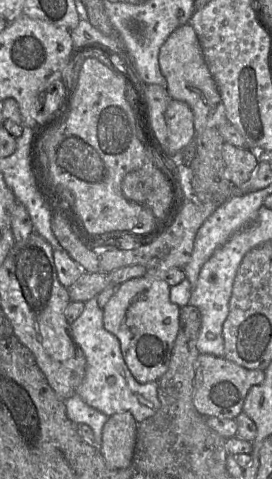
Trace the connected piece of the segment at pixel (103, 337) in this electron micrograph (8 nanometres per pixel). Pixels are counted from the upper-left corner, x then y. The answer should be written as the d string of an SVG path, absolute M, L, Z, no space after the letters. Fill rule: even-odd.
M96 297L84 303L82 313L70 324L70 331L86 358L85 376L76 393L87 405L108 417L130 412L138 424L158 411L158 381L140 384L135 380L123 359L119 340L103 326L103 311ZM108 377L115 378L113 385L107 383Z

